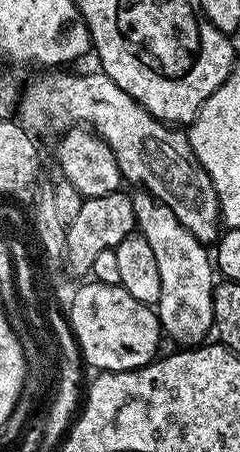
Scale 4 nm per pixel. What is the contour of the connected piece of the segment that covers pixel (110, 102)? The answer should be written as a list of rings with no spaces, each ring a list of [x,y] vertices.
[[[46,72],[43,78],[27,84],[16,106],[21,125],[37,132],[45,128],[46,118],[61,128],[85,124],[104,139],[108,148],[112,148],[116,164],[120,164],[120,172],[127,183],[135,182],[157,202],[163,202],[172,216],[176,216],[176,220],[180,220],[180,224],[184,224],[184,228],[188,228],[188,232],[202,243],[213,243],[220,234],[218,193],[206,170],[199,164],[189,137],[178,131],[181,129],[152,117],[106,74],[62,73],[66,72]]]

